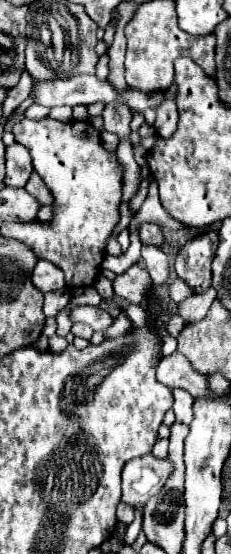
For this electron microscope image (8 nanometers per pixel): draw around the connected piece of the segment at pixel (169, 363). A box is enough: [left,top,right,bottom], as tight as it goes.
[156,351,208,397]

